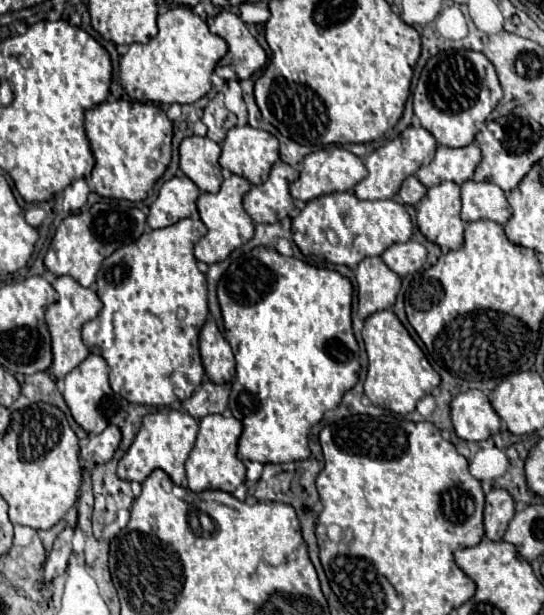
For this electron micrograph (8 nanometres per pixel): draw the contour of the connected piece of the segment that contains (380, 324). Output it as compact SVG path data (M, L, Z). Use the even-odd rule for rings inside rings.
M381 310L371 314L363 326L363 342L369 356L369 370L365 378L365 396L381 408L389 408L397 414L409 414L415 410L417 402L429 394L435 386L439 386L441 378L427 362L423 350L409 336L407 328L399 322L399 318Z

